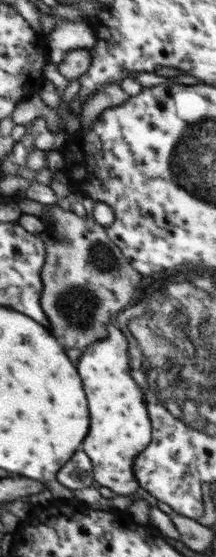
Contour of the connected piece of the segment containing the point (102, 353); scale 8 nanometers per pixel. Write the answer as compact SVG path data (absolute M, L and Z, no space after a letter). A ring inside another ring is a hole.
M110 323L108 338L90 344L78 362L78 372L84 380L84 392L90 408L90 432L82 442L82 450L92 458L96 482L120 496L141 492L133 466L138 454L149 445L152 430L142 392L130 376L127 350L125 334Z

